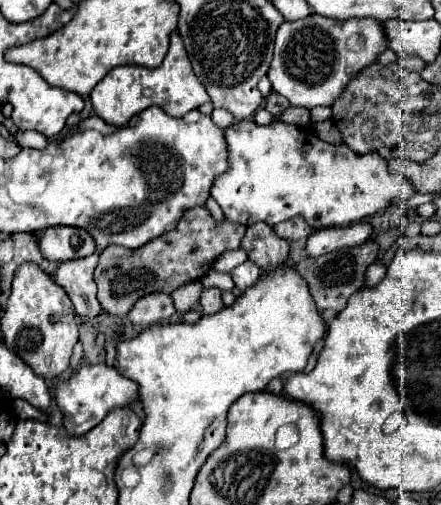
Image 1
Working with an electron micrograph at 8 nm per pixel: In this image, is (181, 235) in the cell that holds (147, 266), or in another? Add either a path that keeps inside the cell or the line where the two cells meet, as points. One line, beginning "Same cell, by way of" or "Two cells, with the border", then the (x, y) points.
Same cell, by way of (161, 257)

